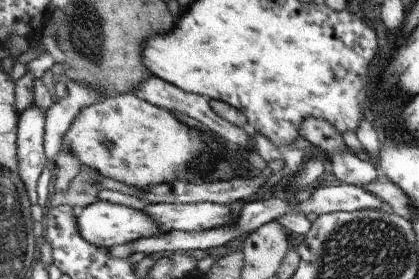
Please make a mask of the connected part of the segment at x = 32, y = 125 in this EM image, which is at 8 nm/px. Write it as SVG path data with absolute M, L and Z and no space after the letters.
M31 105L27 111L20 115L19 133L17 133L17 173L23 179L31 204L36 204L37 181L43 171L52 168L45 153L45 123L48 111L41 111L39 107Z

